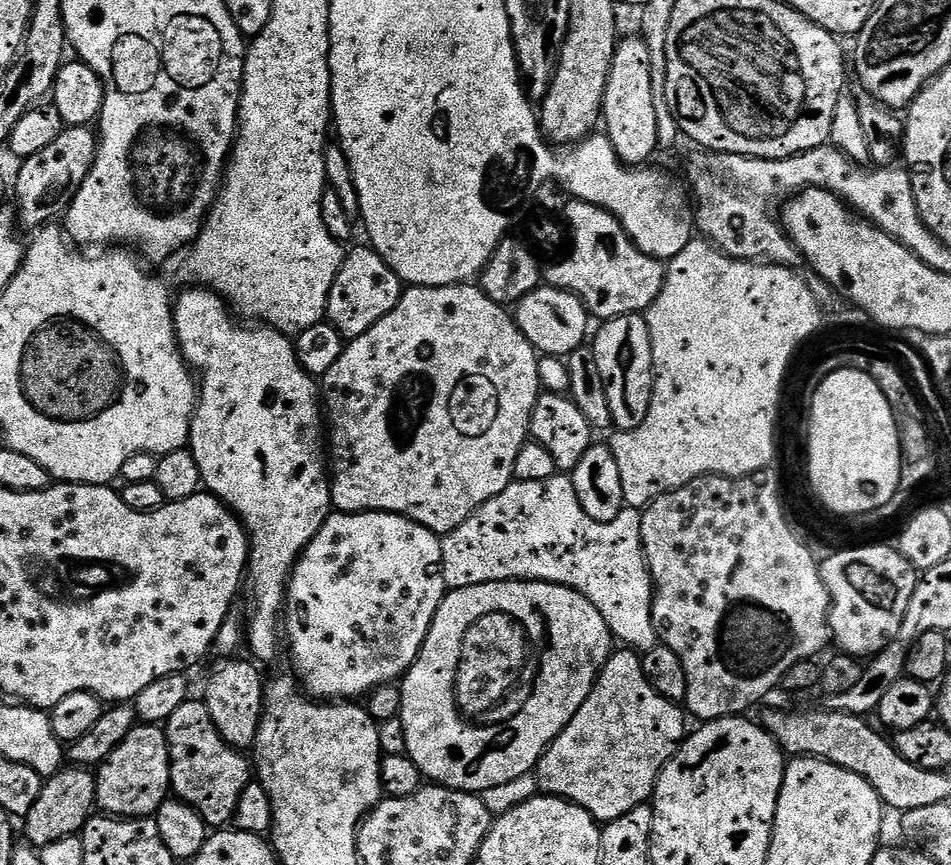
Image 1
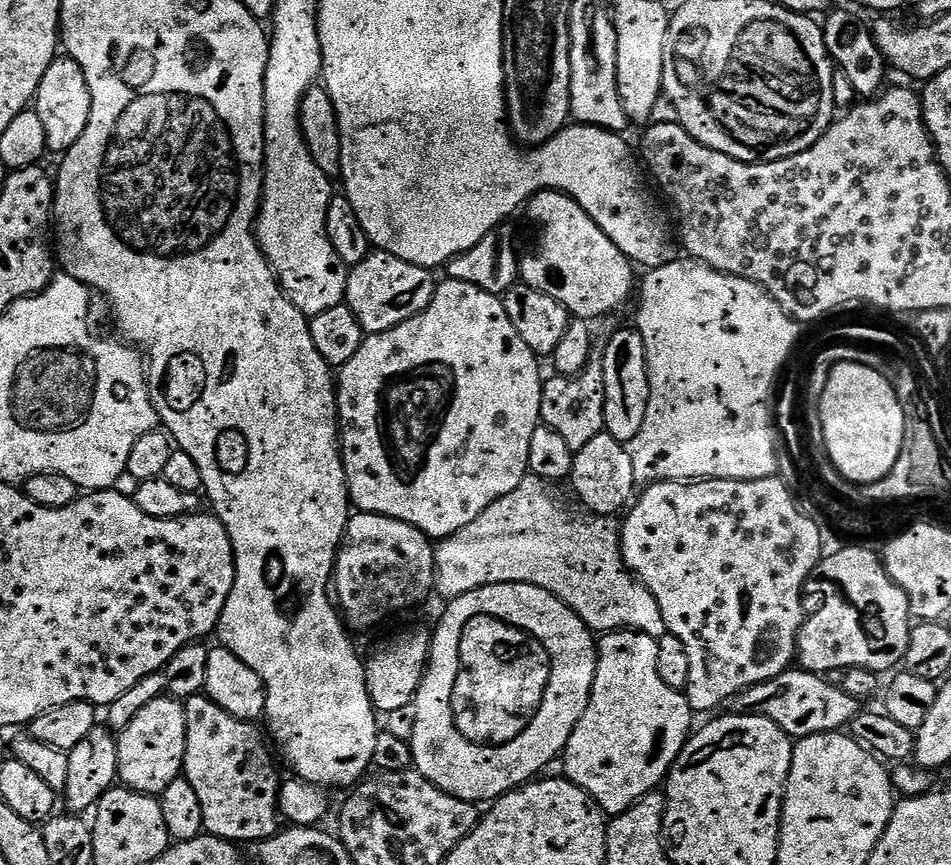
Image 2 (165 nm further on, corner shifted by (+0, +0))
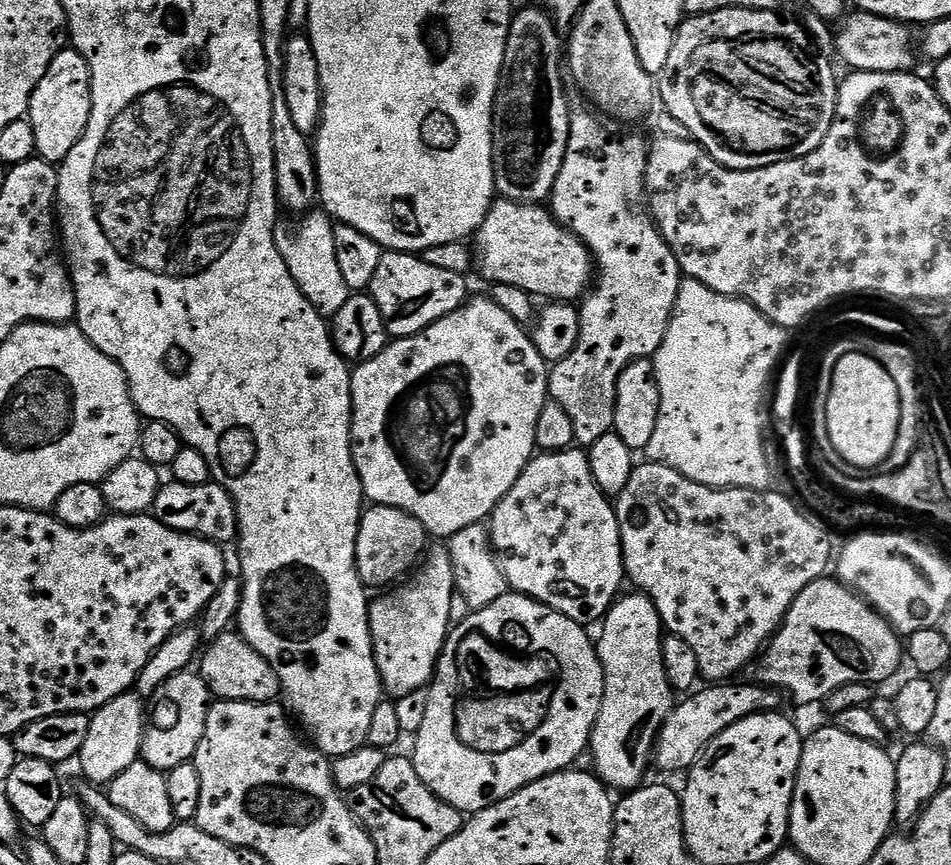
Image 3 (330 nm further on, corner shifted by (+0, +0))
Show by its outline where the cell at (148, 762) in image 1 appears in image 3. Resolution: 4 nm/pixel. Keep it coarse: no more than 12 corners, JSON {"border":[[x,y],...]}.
{"border":[[199,671],[150,697],[140,747],[165,774],[195,757],[210,693]]}

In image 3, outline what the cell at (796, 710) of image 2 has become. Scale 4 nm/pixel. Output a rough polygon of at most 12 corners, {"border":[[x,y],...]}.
{"border":[[712,682],[673,707],[655,767],[692,767],[722,730],[775,712],[767,684]]}

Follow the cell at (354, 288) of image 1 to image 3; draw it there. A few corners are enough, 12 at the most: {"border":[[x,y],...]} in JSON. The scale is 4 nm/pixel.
{"border":[[388,250],[370,295],[389,337],[469,299],[465,277]]}

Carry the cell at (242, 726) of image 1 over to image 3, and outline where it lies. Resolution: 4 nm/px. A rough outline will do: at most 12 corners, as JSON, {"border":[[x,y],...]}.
{"border":[[236,630],[203,649],[216,700],[271,704],[278,674]]}

